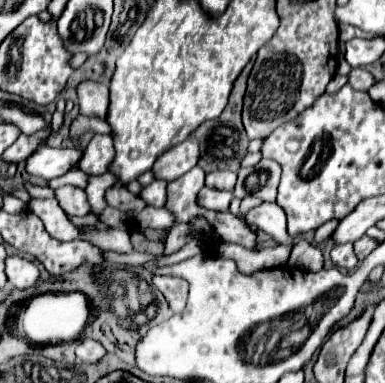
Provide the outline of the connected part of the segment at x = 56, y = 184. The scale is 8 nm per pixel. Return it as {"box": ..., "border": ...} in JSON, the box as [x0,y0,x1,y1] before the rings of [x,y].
{"box":[50,170,88,190],"border":[[[70,170],[68,174],[64,174],[64,176],[56,178],[56,180],[52,180],[52,182],[50,182],[50,188],[60,188],[60,186],[66,186],[66,184],[78,186],[78,188],[84,190],[86,184],[88,184],[88,178],[86,178],[86,174],[80,172],[80,170]]]}

